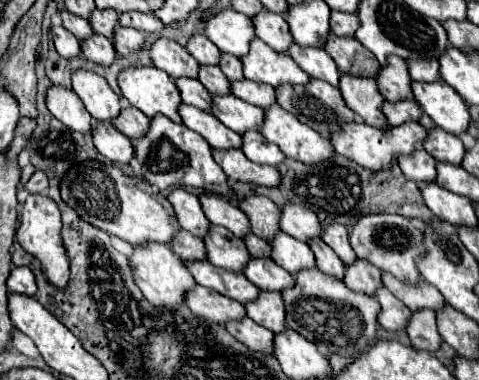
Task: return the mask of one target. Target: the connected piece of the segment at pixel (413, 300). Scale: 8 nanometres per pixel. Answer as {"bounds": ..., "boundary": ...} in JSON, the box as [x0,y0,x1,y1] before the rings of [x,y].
{"bounds":[382,272,446,312],"boundary":[[[388,272],[382,274],[382,280],[384,280],[384,286],[386,286],[398,300],[402,300],[412,312],[424,310],[424,308],[434,310],[434,312],[440,312],[440,310],[444,310],[444,306],[446,306],[444,296],[442,296],[434,286],[430,286],[430,284],[426,284],[426,282],[422,282],[420,286],[408,286],[408,284],[400,282],[398,278],[394,278],[394,276],[388,274]]]}

